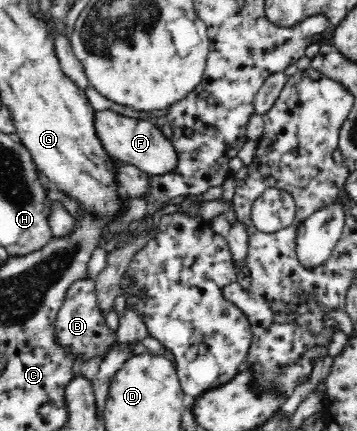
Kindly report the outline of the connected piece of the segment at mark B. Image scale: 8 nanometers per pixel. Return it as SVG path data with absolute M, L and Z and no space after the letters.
M87 277L75 281L57 310L54 321L54 343L66 349L73 359L79 357L83 363L105 357L111 351L111 347L115 347L118 342L117 334L107 325L106 314L99 306L94 279Z

